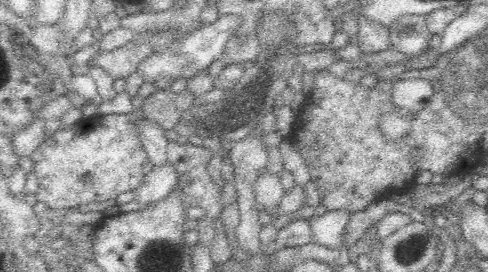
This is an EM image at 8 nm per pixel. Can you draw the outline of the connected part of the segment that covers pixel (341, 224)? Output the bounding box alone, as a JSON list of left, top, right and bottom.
[309,210,351,249]

